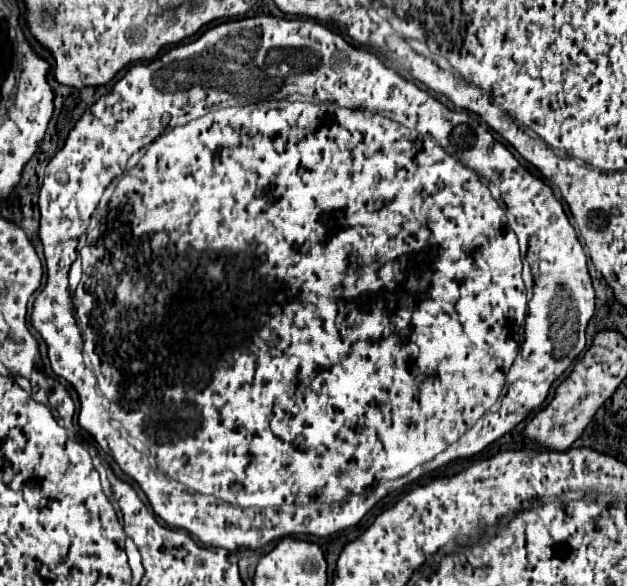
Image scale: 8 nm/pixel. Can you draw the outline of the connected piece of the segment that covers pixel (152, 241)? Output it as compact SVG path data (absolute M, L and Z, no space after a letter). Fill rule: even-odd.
M256 16L256 18L238 18L238 20L228 20L228 22L220 22L220 24L216 24L216 26L212 26L212 28L208 28L208 30L204 30L204 32L202 32L202 34L200 34L200 36L198 36L198 38L196 38L196 40L194 40L194 42L186 42L186 44L178 44L178 46L172 46L172 48L170 48L170 50L166 50L166 52L164 52L164 54L162 54L162 56L160 56L160 58L156 58L156 60L150 60L150 62L146 62L146 64L136 64L136 66L132 66L132 68L130 68L130 70L128 70L128 72L126 72L126 76L124 76L124 78L122 78L122 80L120 80L120 82L116 82L116 86L114 86L114 88L112 88L112 90L110 90L110 92L108 92L108 94L106 94L106 96L102 96L102 98L100 98L100 100L98 100L98 102L96 102L96 104L92 104L92 106L90 106L90 108L88 108L88 110L86 110L86 112L84 112L84 114L82 114L82 118L80 118L80 120L78 120L78 122L76 122L76 126L74 126L74 128L72 128L72 130L70 130L70 134L68 134L68 138L66 138L66 144L64 144L64 148L62 148L62 150L60 150L60 152L58 152L58 154L56 154L56 156L54 156L54 158L52 158L52 160L50 160L50 164L48 164L48 168L46 168L46 176L44 176L44 184L42 184L42 188L40 188L40 200L38 200L38 208L40 208L40 214L42 214L42 218L40 218L40 240L42 240L42 246L44 246L44 258L46 258L46 268L48 268L48 278L46 278L46 286L44 286L44 288L42 288L42 292L40 292L40 294L38 294L38 298L36 298L36 302L34 302L34 308L32 308L32 316L30 316L30 318L32 318L32 326L34 326L34 328L36 328L36 330L38 330L38 334L40 334L40 336L42 336L42 338L44 338L44 342L46 342L46 346L48 346L48 358L50 358L50 366L52 366L52 370L54 370L54 374L58 374L58 376L60 376L60 378L64 378L64 380L66 380L66 382L70 382L70 384L72 384L72 386L74 386L74 390L76 390L76 392L78 392L78 396L80 396L80 414L78 414L78 424L80 424L80 426L82 426L82 428L84 428L84 430L88 430L88 432L90 432L90 434L92 434L92 436L94 436L94 440L96 440L96 442L98 442L98 444L100 444L100 448L102 448L102 450L104 450L104 452L106 452L106 454L110 454L110 456L112 456L112 458L114 458L114 460L116 460L116 462L118 462L118 466L120 466L120 468L122 468L122 472L124 472L124 474L128 474L128 476L130 476L130 478L132 478L132 480L136 480L136 482L138 482L138 484L140 484L140 488L142 488L142 492L144 492L144 494L146 494L146 498L148 498L148 502L150 502L150 506L152 506L152 508L154 508L154 512L156 512L156 514L158 514L158 516L160 516L160 518L162 518L162 520L164 520L164 522L166 522L166 524L168 524L168 526L176 526L176 528L186 528L186 530L188 530L188 532L190 532L190 534L194 534L194 536L198 536L198 540L200 540L200 542L202 542L202 544L210 544L210 546L216 546L216 548L226 548L226 550L238 550L238 548L260 548L260 546L264 546L264 544L268 544L268 542L270 542L270 540L280 540L280 538L286 538L286 536L294 536L294 534L314 534L314 536L328 536L328 534L332 534L332 532L338 532L338 530L344 530L344 528L348 528L348 526L354 526L354 524L358 524L358 522L360 522L360 520L362 520L362 518L364 518L364 516L365 516L365 514L366 514L366 512L368 512L368 510L370 510L370 508L372 508L372 506L374 506L374 504L378 504L378 502L380 502L380 500L382 500L382 499L383 499L383 498L384 498L384 497L385 497L385 496L386 496L386 495L388 495L388 494L389 494L389 493L390 493L390 492L392 492L392 491L394 491L394 490L395 490L395 489L397 489L397 488L402 488L402 485L404 485L404 486L405 486L405 485L406 485L406 484L408 484L408 483L409 483L409 482L414 482L414 481L415 481L415 480L417 480L417 479L419 479L419 478L420 478L420 477L421 477L421 476L423 476L423 475L424 475L424 473L425 473L425 474L427 474L427 473L429 473L429 472L431 472L431 471L433 471L433 470L435 470L435 469L437 469L437 468L439 468L439 467L441 467L441 466L443 466L443 465L447 465L447 464L448 464L448 463L450 463L450 462L451 462L451 461L453 461L453 460L456 460L456 459L458 459L458 458L468 458L468 457L472 457L472 456L474 456L474 454L478 454L478 453L479 453L479 452L481 452L481 451L482 451L482 450L483 450L483 449L484 449L484 448L485 448L485 447L487 447L487 446L488 446L488 445L490 445L490 444L491 444L491 443L493 443L493 442L494 442L494 441L495 441L495 440L497 440L497 439L499 439L499 438L501 438L501 437L502 437L502 436L503 436L503 435L505 435L505 434L506 434L506 432L510 432L510 430L512 430L512 428L514 428L514 426L516 426L516 424L520 424L520 422L522 422L522 420L524 420L524 418L526 418L526 416L528 416L528 414L530 414L530 412L532 412L532 410L536 410L536 408L538 408L538 406L540 406L540 404L542 404L542 402L544 402L544 400L546 400L546 396L548 396L548 390L550 390L550 386L552 386L552 384L554 384L554 380L558 380L558 378L560 378L560 376L562 376L562 372L564 372L564 370L566 370L566 368L568 368L568 366L570 366L570 364L572 364L572 360L574 360L574 358L576 358L576 356L578 356L578 354L580 354L580 352L582 352L582 350L584 350L584 348L586 348L586 326L588 326L588 322L590 322L590 318L592 318L592 314L594 314L594 311L595 311L595 290L594 290L594 288L592 288L592 280L590 280L590 274L588 274L588 268L586 268L586 254L584 254L584 250L582 250L582 246L580 246L580 242L578 242L578 236L576 236L576 230L574 230L574 228L572 228L572 224L570 224L570 222L568 222L568 216L566 216L566 212L564 212L564 208L562 208L562 204L560 204L560 202L558 202L558 200L556 200L556 198L554 198L554 194L552 194L552 190L550 190L550 186L548 186L548 184L544 184L544 182L542 182L542 180L540 180L540 178L536 178L536 176L534 176L534 174L530 174L530 172L528 172L528 168L524 168L524 166L522 166L522 164L520 164L520 162L518 162L518 160L516 160L516 158L514 158L514 156L512 156L512 152L508 152L508 150L506 150L506 146L504 146L504 144L500 144L500 142L498 142L498 140L494 140L494 136L492 136L492 134L490 134L490 130L488 130L488 128L486 128L486 126L482 126L482 124L480 124L480 120L478 120L478 118L476 118L476 116L474 116L474 114L468 114L468 112L454 112L454 110L448 110L448 108L446 108L446 106L444 106L444 104L440 104L440 102L438 102L438 100L434 100L434 98L432 98L432 96L430 96L430 94L428 94L428 92L424 92L424 90L420 90L420 88L418 88L418 86L416 86L416 84L414 84L414 82L408 82L408 80L404 80L404 78L402 78L402 76L400 76L400 74L396 74L396 72L394 72L394 70L390 70L390 68L386 68L386 66L384 66L384 64L382 64L382 62L380 62L380 60L378 60L378 58L376 58L376 56L374 56L374 54L370 54L370 52L364 52L364 50L360 50L360 48L354 48L354 46L352 46L352 44L349 44L349 43L348 43L348 42L346 42L346 41L345 41L345 40L344 40L344 38L342 38L342 36L340 36L340 34L334 34L334 32L332 32L332 30L328 30L328 28L324 28L324 26L322 26L322 24L318 24L318 22L312 22L312 20L286 20L286 18L274 18L274 16ZM110 185L113 185L113 186L115 186L115 188L114 188L114 190L112 190L112 196L110 196L110 200L108 200L108 204L104 204L104 206L102 206L102 204L100 204L100 206L98 206L98 202L100 202L100 198L102 198L102 192L104 192L104 190L106 190L106 188L108 188L108 186L110 186ZM488 188L489 188L489 189L490 189L490 190L497 190L497 194L496 194L496 195L498 195L498 196L500 196L500 200L501 200L501 203L502 203L502 204L503 204L503 206L504 206L504 207L505 207L505 212L506 212L506 214L504 214L504 210L503 210L503 208L502 208L502 207L501 207L501 206L500 206L500 204L499 204L499 203L498 203L498 202L496 202L496 200L494 200L494 198L492 198L492 194L490 194L490 190L489 190L489 189L488 189ZM94 206L98 206L98 208L96 208L96 210L98 210L98 216L96 216L96 218L98 218L98 222L96 222L96 228L94 228L94 230L92 230L92 232L88 232L88 236L86 236L86 244L84 244L84 246L82 246L82 248L80 248L80 258L82 258L82 262L84 262L84 274L82 274L82 280L80 280L80 284L78 284L78 290L76 290L76 294L73 294L73 293L71 293L71 291L70 291L70 288L68 288L68 272L70 272L70 266L72 266L72 262L74 262L74 260L76 260L76 258L74 258L74 250L76 250L76 246L78 246L78 238L80 238L80 234L82 234L82 232L86 232L86 222L88 222L88 218L90 218L90 216L92 216L92 212L94 212ZM220 300L226 300L226 302L228 302L228 308L226 308L226 310L222 310L222 308L218 308L218 306L216 306L216 304L218 304L218 302L220 302ZM502 386L504 386L504 388L503 388L503 389L506 389L506 391L505 391L505 392L506 392L506 394L505 394L505 395L506 395L506 396L505 396L505 395L504 395L504 396L503 396L503 397L504 397L504 398L503 398L503 397L502 397L502 402L500 402L500 408L498 408L498 410L496 410L496 412L490 412L490 414L484 414L484 412L486 412L486 410L488 410L488 408L490 408L490 406L492 406L492 404L494 404L494 402L496 402L496 398L498 398L498 396L500 396L500 392L502 392Z

